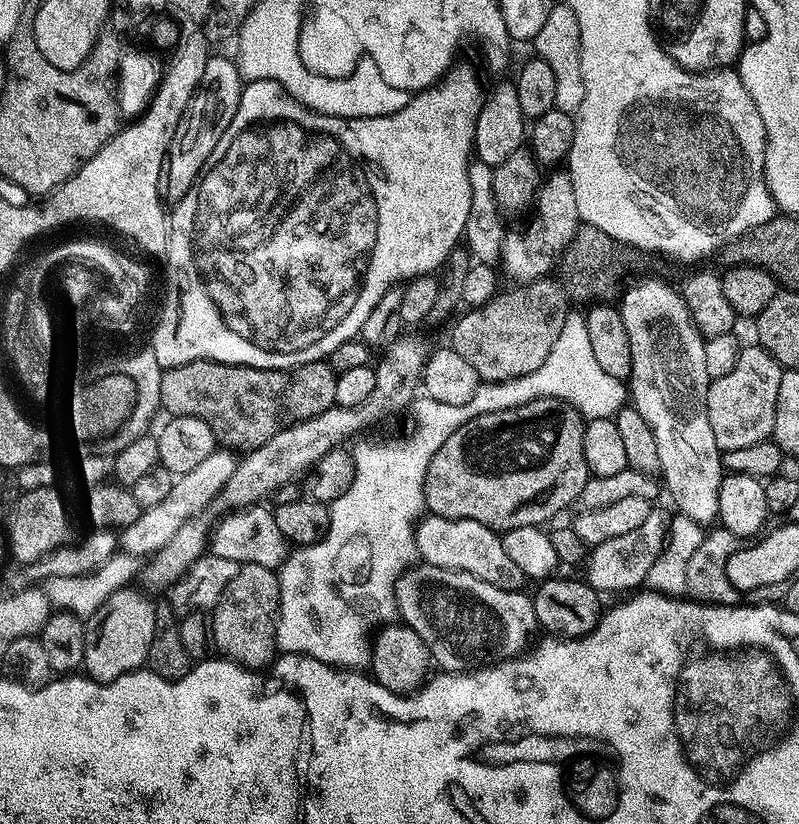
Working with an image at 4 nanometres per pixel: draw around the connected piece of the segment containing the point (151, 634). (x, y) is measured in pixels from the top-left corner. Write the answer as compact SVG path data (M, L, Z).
M135 586L114 590L94 615L87 617L83 671L100 684L122 678L122 674L143 669L148 663L150 646L158 631L156 604Z

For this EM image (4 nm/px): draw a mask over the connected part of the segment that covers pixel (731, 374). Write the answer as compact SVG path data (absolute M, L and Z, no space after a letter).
M741 347L732 369L711 381L708 393L703 393L702 405L721 453L738 450L742 446L754 446L754 442L771 437L781 371L781 364L773 360L765 348Z

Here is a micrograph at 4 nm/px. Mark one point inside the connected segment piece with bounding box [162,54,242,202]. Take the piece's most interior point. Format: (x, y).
(211, 109)

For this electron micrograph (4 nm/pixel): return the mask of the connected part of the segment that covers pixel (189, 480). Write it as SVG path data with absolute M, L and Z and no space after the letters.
M217 450L199 466L194 466L194 470L177 475L176 485L157 504L152 504L149 508L147 505L140 517L129 528L123 529L118 538L123 551L139 558L146 558L151 552L152 555L159 554L171 542L174 534L178 534L178 530L182 530L189 521L197 519L201 515L199 512L227 488L238 467L236 455L232 450Z

